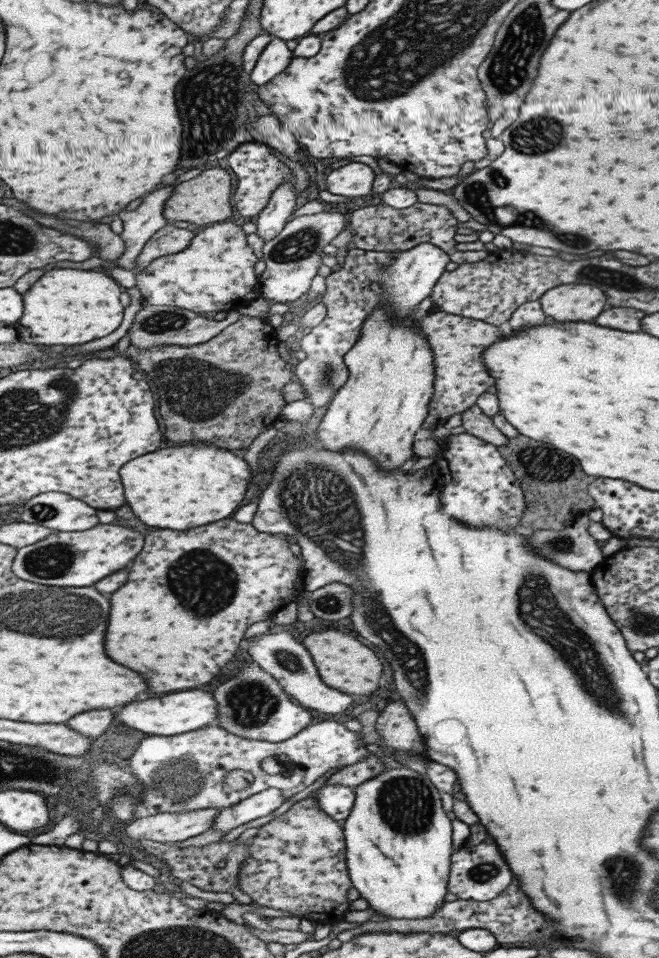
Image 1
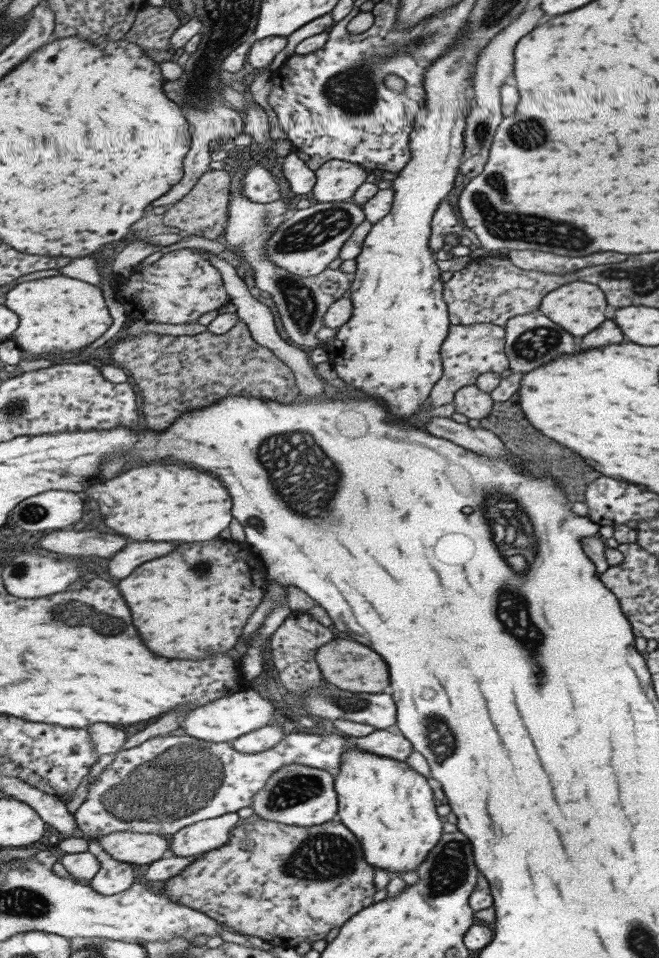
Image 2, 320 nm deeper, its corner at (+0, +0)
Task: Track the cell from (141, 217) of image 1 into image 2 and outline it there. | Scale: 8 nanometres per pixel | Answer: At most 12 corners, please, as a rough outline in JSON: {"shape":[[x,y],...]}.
{"shape":[[227,102],[185,106],[192,149],[184,177],[155,206],[183,200],[211,166],[220,141],[244,132],[244,114]]}

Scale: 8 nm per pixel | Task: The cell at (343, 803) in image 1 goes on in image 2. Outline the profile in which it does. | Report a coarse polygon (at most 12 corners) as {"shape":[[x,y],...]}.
{"shape":[[293,764],[256,794],[254,818],[332,821],[333,774]]}

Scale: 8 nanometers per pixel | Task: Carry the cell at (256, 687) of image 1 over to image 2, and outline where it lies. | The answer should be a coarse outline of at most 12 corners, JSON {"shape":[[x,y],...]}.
{"shape":[[269,723],[232,741],[243,754],[275,748],[283,728]]}

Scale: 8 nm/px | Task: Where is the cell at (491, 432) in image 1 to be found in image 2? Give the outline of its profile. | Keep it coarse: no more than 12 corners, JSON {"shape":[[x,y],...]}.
{"shape":[[474,384],[458,388],[454,412],[468,419],[488,416],[493,406],[489,393]]}

